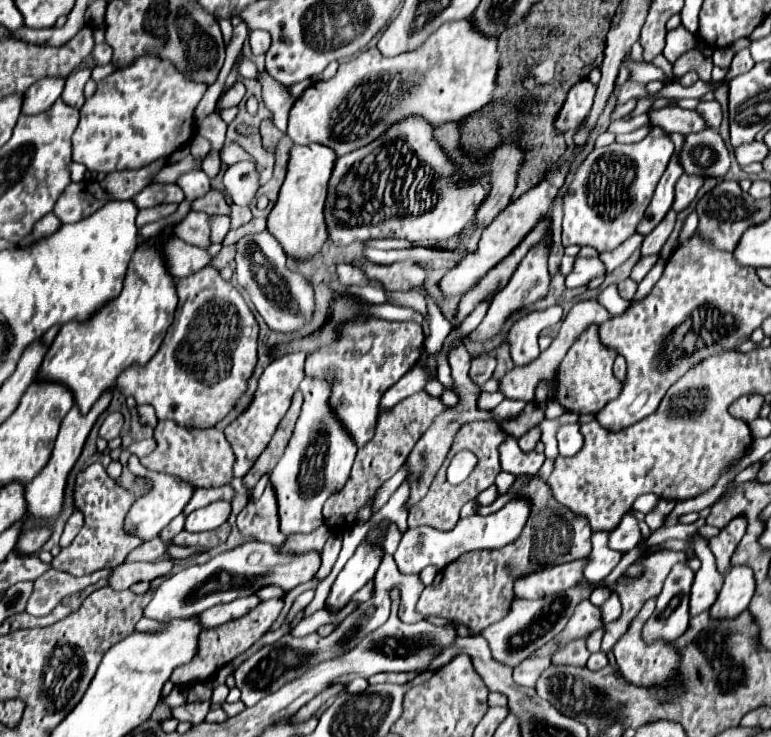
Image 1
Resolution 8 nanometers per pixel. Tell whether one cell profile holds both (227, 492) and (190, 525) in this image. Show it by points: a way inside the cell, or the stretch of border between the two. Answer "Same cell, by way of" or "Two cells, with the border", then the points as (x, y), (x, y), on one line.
Two cells, with the border (186, 516), (191, 516), (192, 512), (208, 506), (211, 502), (224, 500), (230, 503)

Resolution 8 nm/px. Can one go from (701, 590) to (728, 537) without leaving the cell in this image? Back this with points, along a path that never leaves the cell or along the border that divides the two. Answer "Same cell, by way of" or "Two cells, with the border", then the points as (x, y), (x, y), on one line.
Two cells, with the border (708, 541), (708, 547), (716, 558), (717, 568), (724, 575)

